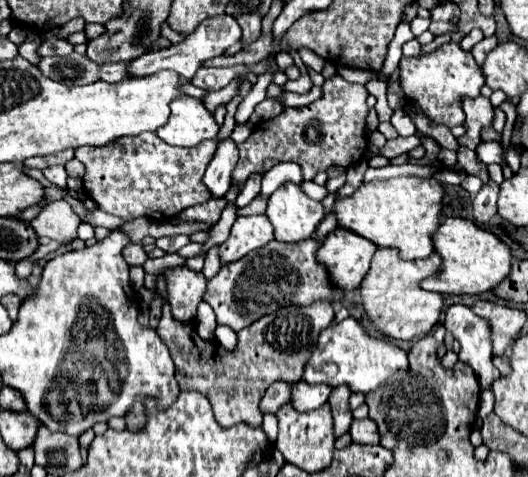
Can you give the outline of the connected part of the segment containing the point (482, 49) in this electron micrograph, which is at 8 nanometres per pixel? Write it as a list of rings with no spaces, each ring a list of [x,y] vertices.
[[[492,35],[492,37],[484,37],[480,43],[476,43],[476,45],[472,47],[472,55],[474,55],[476,63],[478,63],[478,65],[482,65],[482,63],[484,63],[484,59],[486,59],[486,55],[488,55],[496,45],[498,45],[496,35]]]

